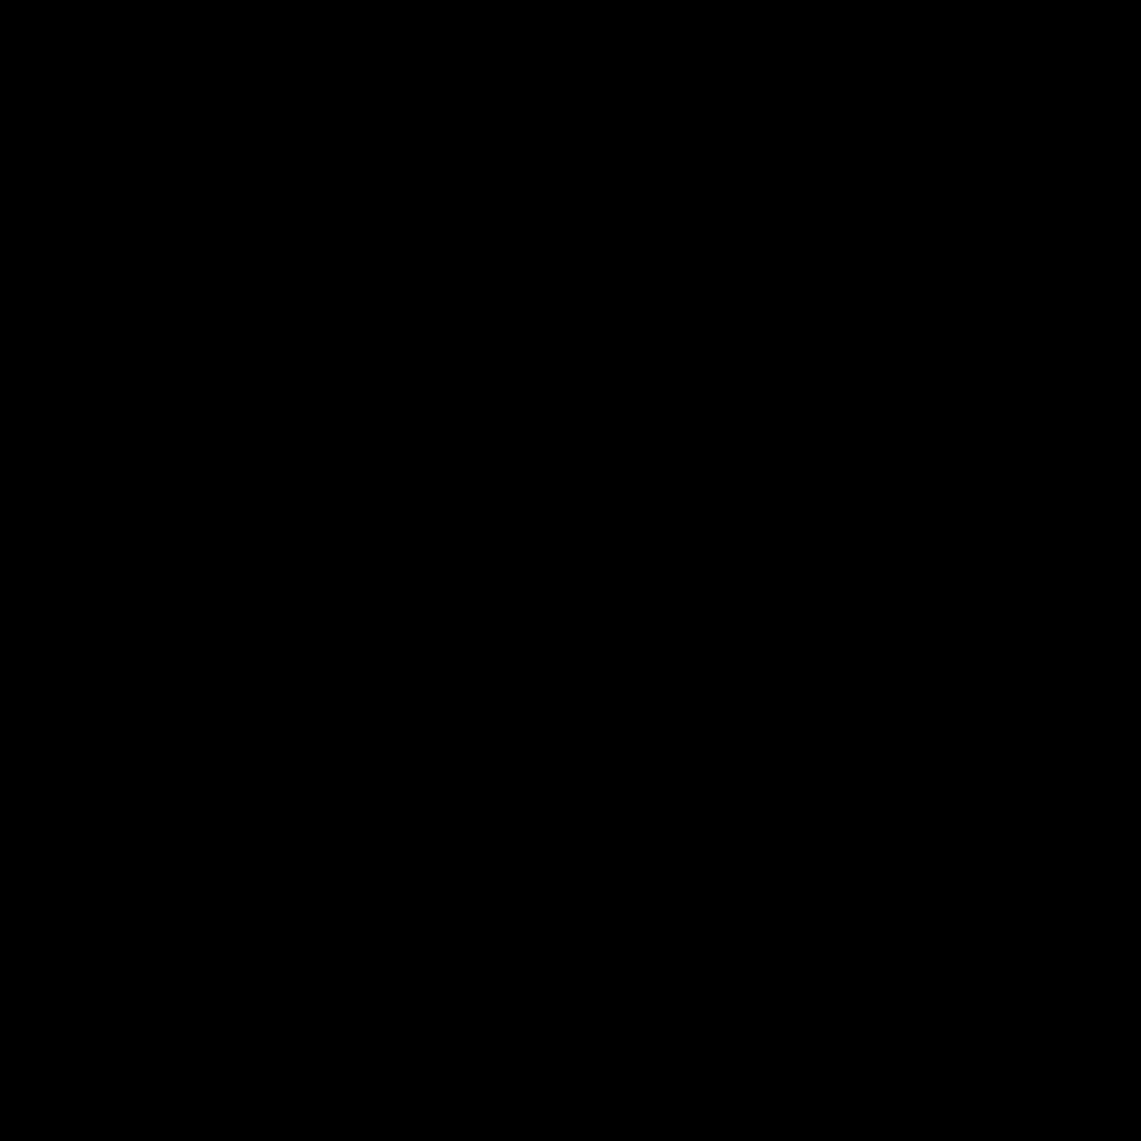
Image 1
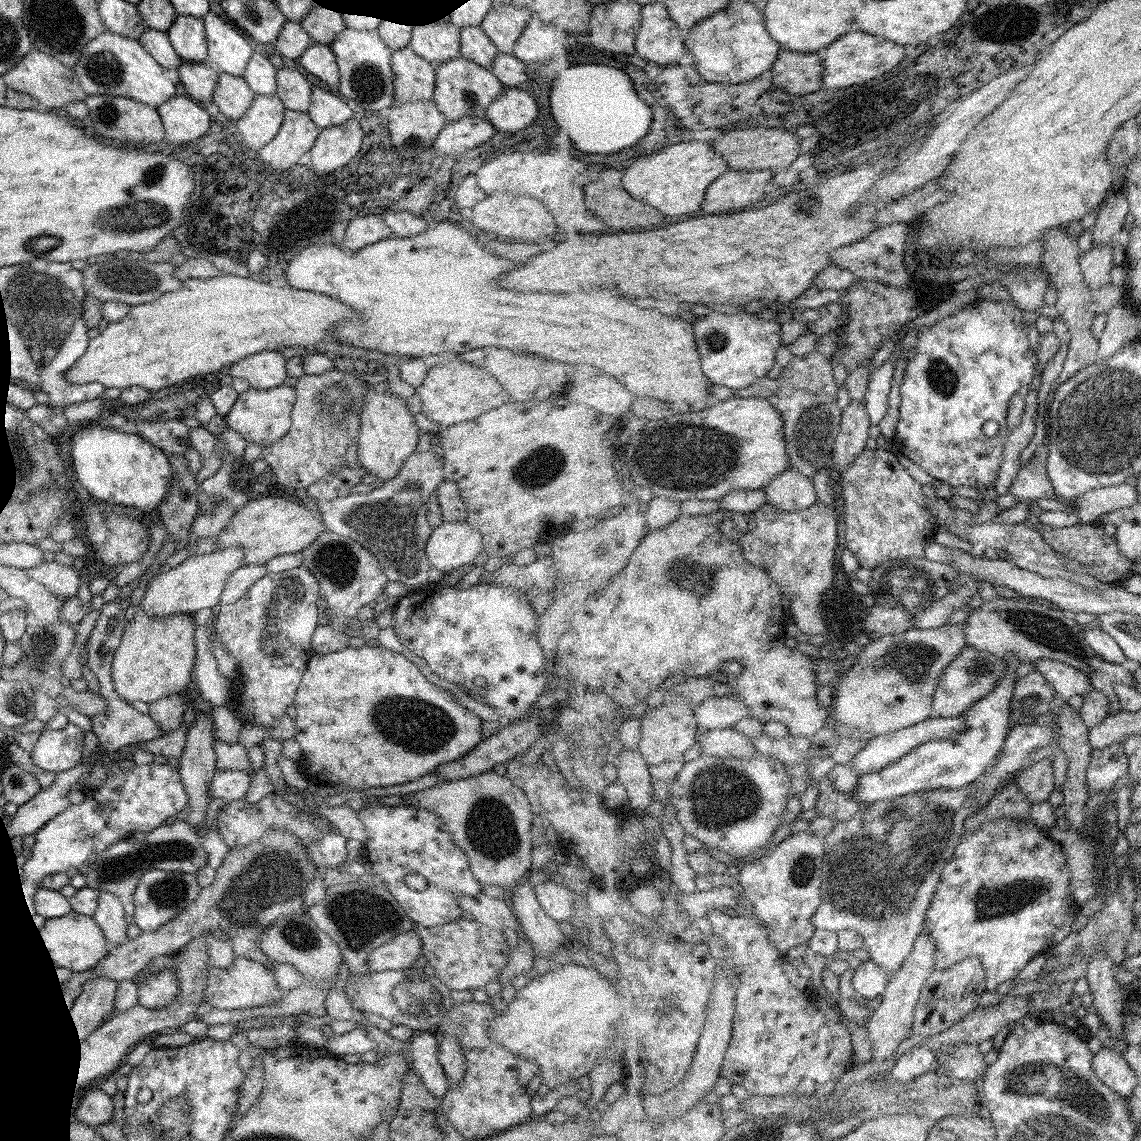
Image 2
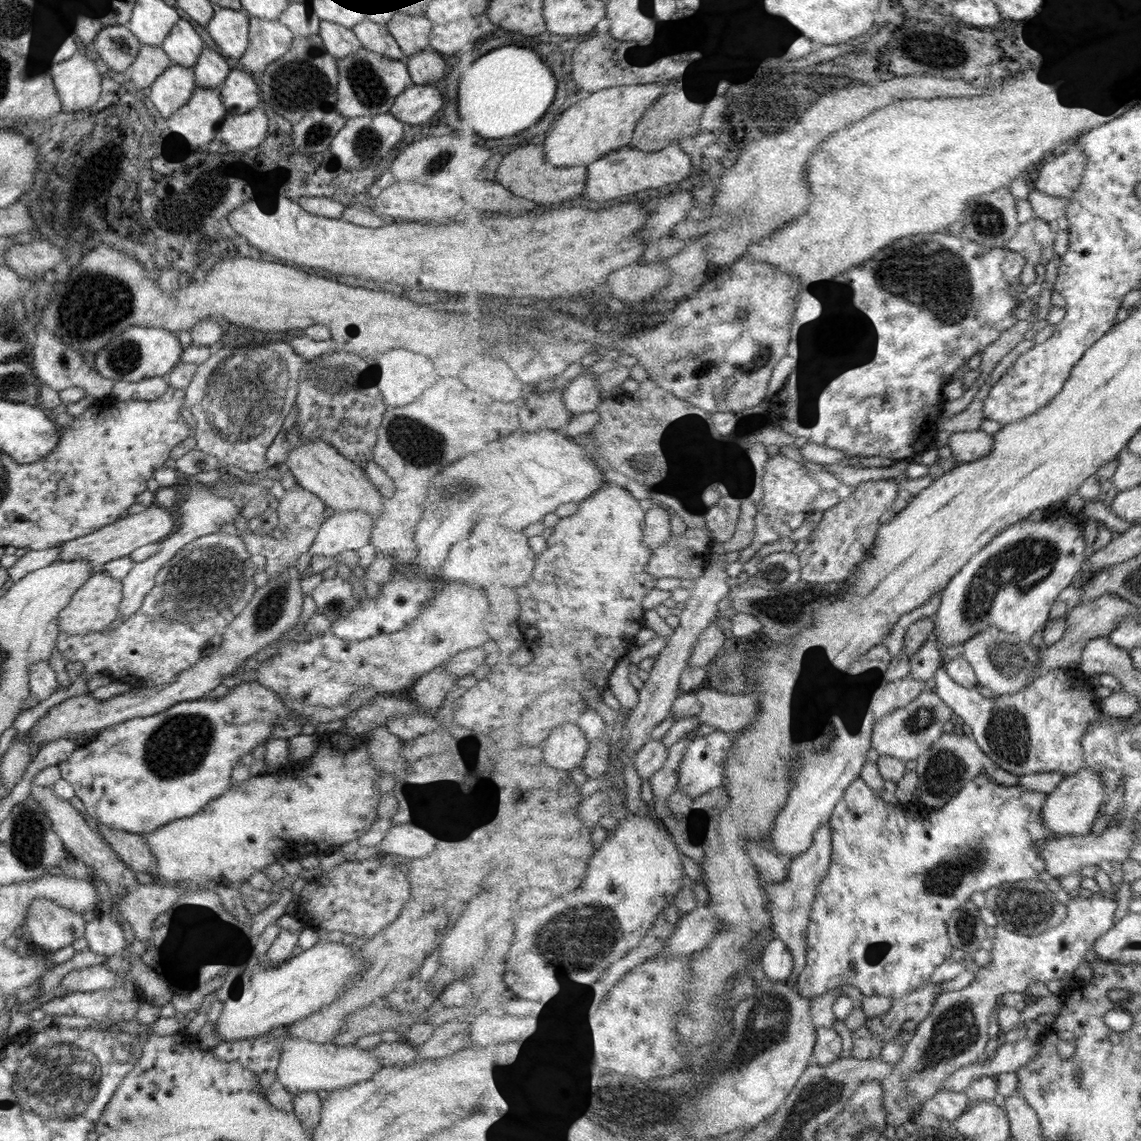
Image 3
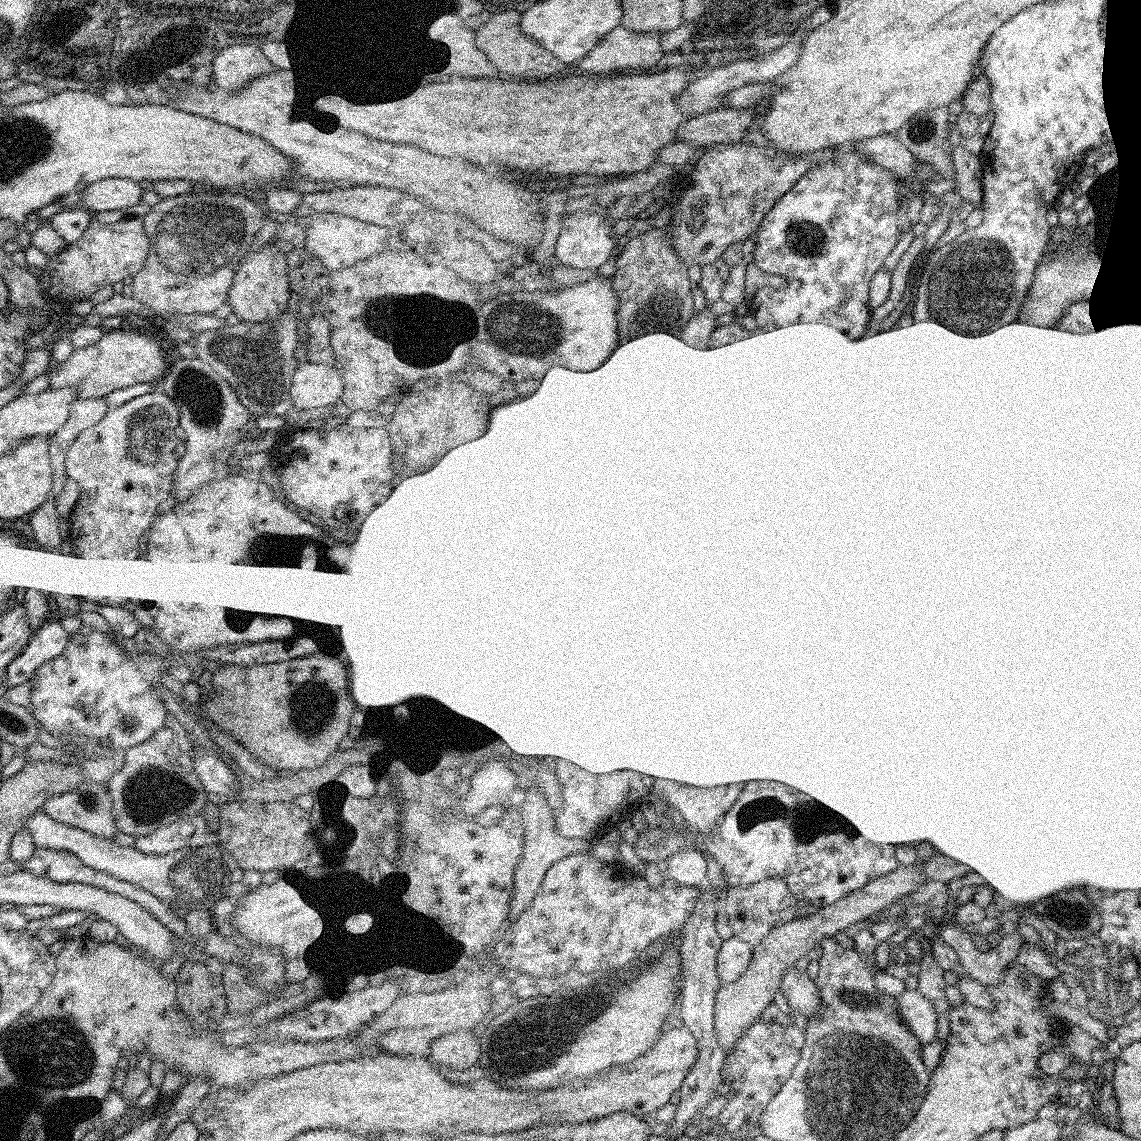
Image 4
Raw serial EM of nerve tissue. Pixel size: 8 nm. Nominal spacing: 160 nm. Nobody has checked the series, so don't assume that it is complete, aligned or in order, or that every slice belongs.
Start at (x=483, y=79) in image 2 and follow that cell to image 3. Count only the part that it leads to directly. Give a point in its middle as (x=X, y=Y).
(x=366, y=84)

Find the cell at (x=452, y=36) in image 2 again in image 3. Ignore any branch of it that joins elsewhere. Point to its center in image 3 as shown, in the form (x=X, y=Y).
(x=338, y=41)

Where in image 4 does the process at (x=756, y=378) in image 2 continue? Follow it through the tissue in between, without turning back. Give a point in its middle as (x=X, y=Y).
(x=586, y=242)

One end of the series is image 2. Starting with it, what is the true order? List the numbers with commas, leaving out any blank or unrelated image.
2, 4, 3

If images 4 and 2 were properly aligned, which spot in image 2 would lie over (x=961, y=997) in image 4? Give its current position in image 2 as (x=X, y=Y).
(x=1140, y=1065)

